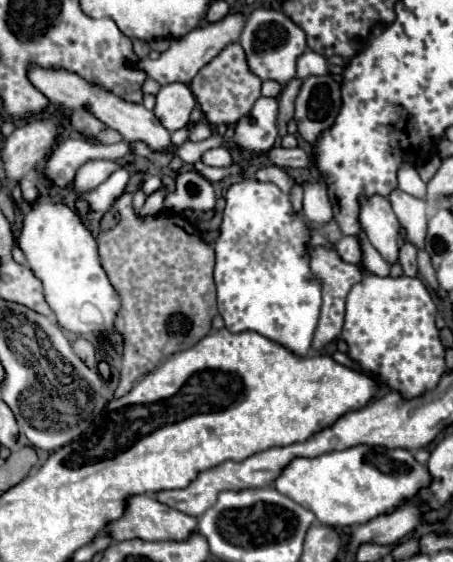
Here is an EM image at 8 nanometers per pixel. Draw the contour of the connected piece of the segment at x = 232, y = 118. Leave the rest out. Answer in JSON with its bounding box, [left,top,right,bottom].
[189,41,261,125]

